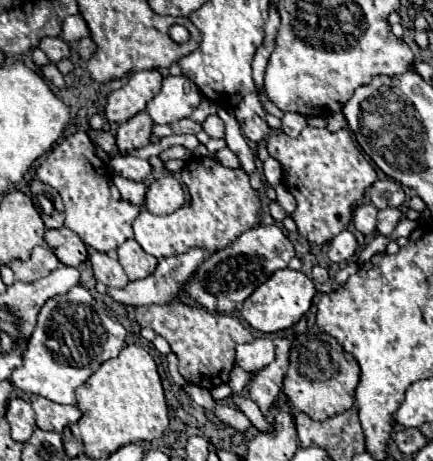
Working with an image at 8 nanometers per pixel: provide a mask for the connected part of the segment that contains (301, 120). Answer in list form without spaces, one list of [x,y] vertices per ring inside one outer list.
[[[286,112],[284,118],[282,118],[282,132],[288,134],[290,138],[298,138],[304,126],[306,126],[306,118],[302,114]]]

